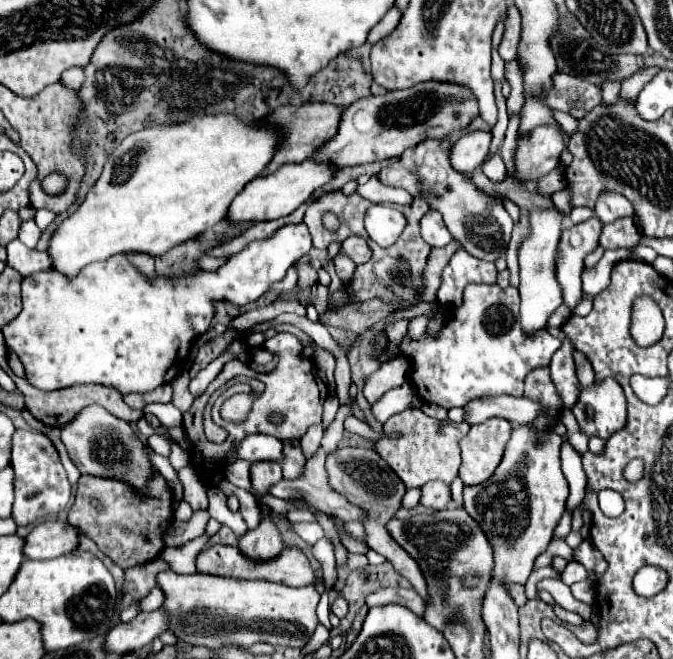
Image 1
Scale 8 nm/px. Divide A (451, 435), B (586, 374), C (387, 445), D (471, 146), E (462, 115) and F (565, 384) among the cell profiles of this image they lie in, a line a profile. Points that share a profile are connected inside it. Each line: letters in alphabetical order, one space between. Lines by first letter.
A C
B
D
E
F

